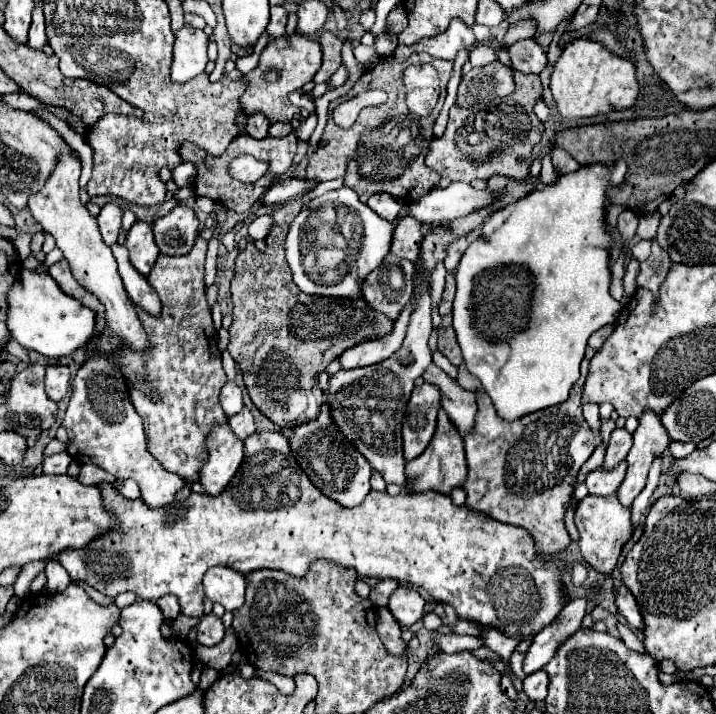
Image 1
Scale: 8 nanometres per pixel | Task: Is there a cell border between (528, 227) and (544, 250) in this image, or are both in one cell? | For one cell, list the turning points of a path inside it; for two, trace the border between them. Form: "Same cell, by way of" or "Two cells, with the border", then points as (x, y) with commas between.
Same cell, by way of (538, 237)

